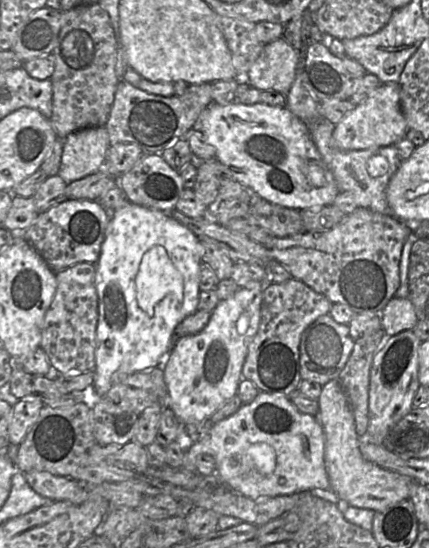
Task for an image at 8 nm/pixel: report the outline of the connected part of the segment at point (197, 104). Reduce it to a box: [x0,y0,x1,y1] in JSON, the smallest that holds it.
[104,79,212,153]

